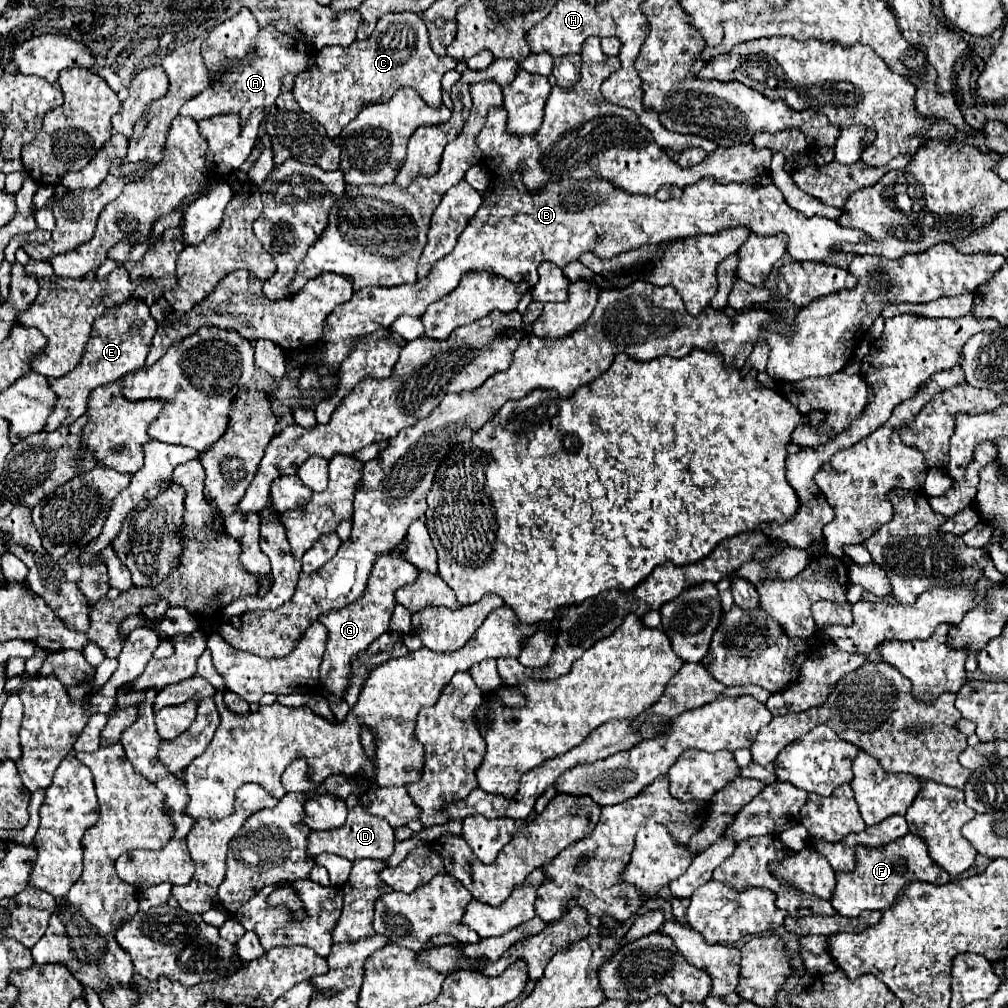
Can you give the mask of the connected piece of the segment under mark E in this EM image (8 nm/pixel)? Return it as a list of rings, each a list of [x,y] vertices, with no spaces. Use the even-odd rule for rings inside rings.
[[[127,300],[127,304],[121,304],[119,308],[109,308],[103,316],[97,316],[79,366],[75,366],[75,370],[71,370],[63,378],[49,378],[49,386],[55,392],[57,402],[47,418],[43,432],[53,432],[81,418],[87,408],[87,398],[97,386],[117,382],[127,372],[135,372],[143,368],[155,330],[157,330],[157,322],[151,318],[149,306],[141,300]]]

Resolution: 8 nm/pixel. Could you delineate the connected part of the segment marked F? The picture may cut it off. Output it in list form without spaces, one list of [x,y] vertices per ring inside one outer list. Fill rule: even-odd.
[[[907,834],[879,848],[857,846],[855,868],[851,872],[835,874],[835,892],[831,894],[831,904],[841,916],[847,918],[855,918],[865,910],[883,912],[895,902],[903,886],[907,886],[911,880],[923,880],[931,884],[947,884],[951,880],[949,874],[929,858],[927,844],[919,836]]]

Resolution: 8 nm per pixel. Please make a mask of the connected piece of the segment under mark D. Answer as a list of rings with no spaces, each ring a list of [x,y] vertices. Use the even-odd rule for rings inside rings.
[[[355,804],[349,810],[349,816],[345,820],[345,824],[341,828],[335,830],[327,830],[327,832],[311,832],[307,838],[307,854],[311,858],[317,858],[323,852],[331,852],[337,856],[347,858],[349,862],[355,860],[363,860],[363,858],[373,858],[373,860],[387,860],[393,854],[397,840],[393,836],[393,828],[387,824],[387,820],[371,816],[363,804]]]

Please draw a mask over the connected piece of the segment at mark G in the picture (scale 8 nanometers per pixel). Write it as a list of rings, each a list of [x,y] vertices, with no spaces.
[[[387,552],[377,558],[373,572],[369,576],[365,594],[355,604],[349,604],[343,610],[327,612],[327,614],[319,616],[319,622],[325,624],[325,628],[329,628],[327,650],[325,650],[323,664],[321,664],[321,686],[325,688],[323,690],[325,694],[335,694],[335,696],[343,698],[343,692],[347,692],[347,686],[351,680],[353,658],[359,652],[367,650],[375,638],[379,638],[383,632],[389,630],[389,620],[391,620],[393,608],[395,608],[395,590],[413,582],[417,578],[417,574],[419,574],[419,570],[413,564],[405,562],[401,556],[395,556],[393,552]]]

